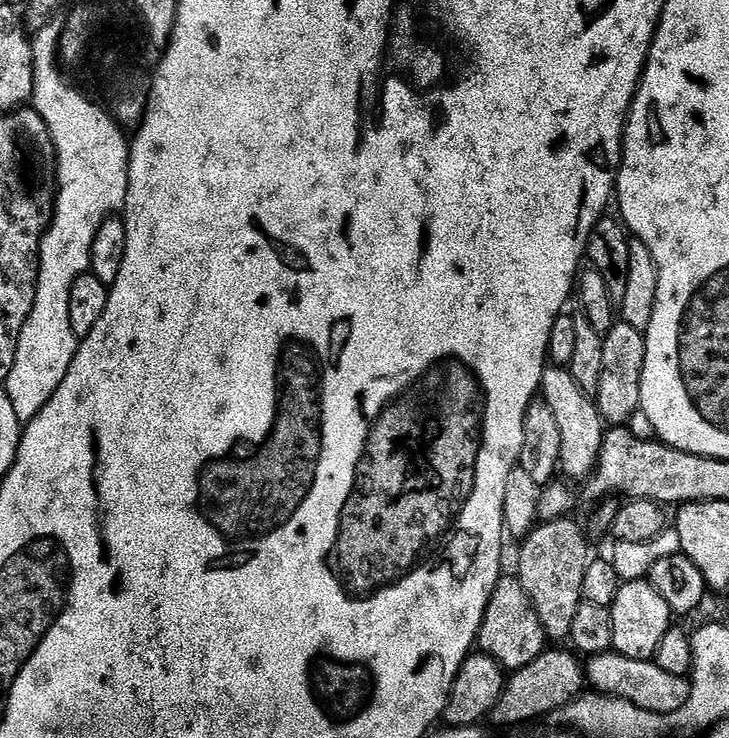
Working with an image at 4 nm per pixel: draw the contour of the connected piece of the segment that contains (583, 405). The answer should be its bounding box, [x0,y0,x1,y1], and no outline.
[540,366,606,481]

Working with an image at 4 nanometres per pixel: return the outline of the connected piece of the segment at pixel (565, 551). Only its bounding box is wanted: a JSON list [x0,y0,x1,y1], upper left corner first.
[518,518,590,642]

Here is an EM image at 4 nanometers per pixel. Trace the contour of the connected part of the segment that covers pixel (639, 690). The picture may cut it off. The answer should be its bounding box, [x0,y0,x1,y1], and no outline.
[586,650,691,713]

